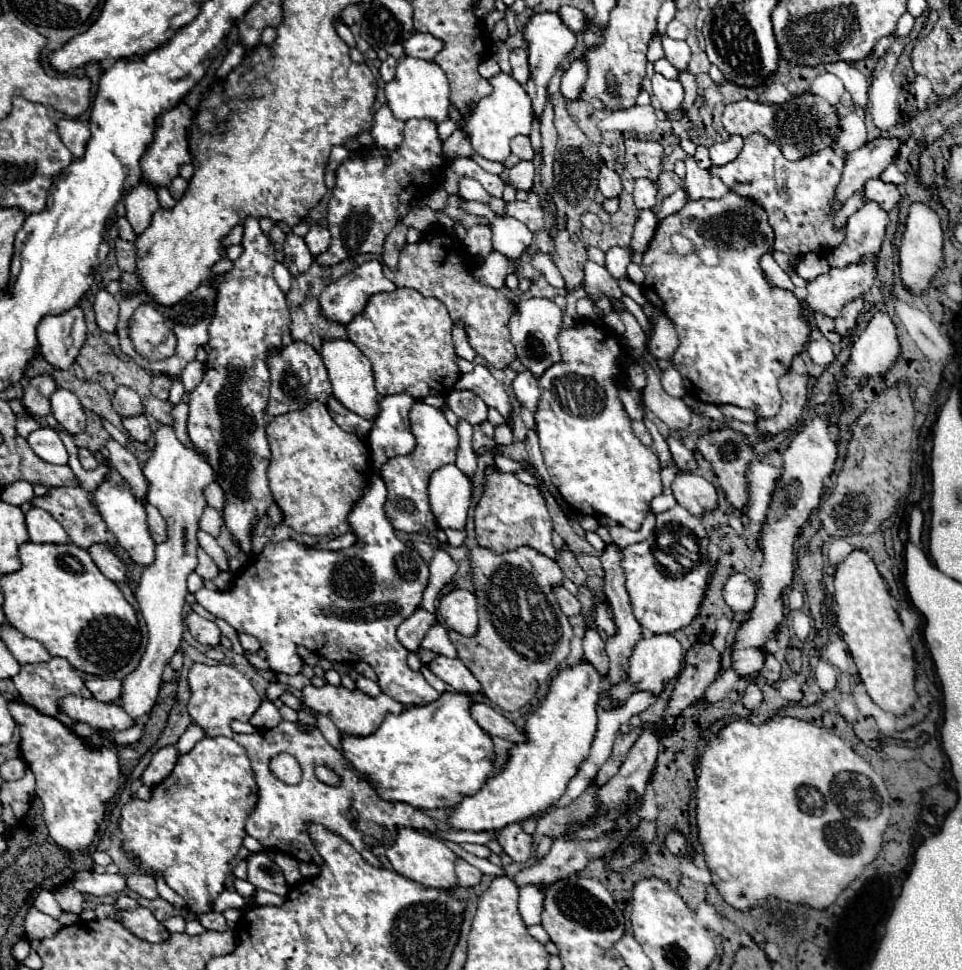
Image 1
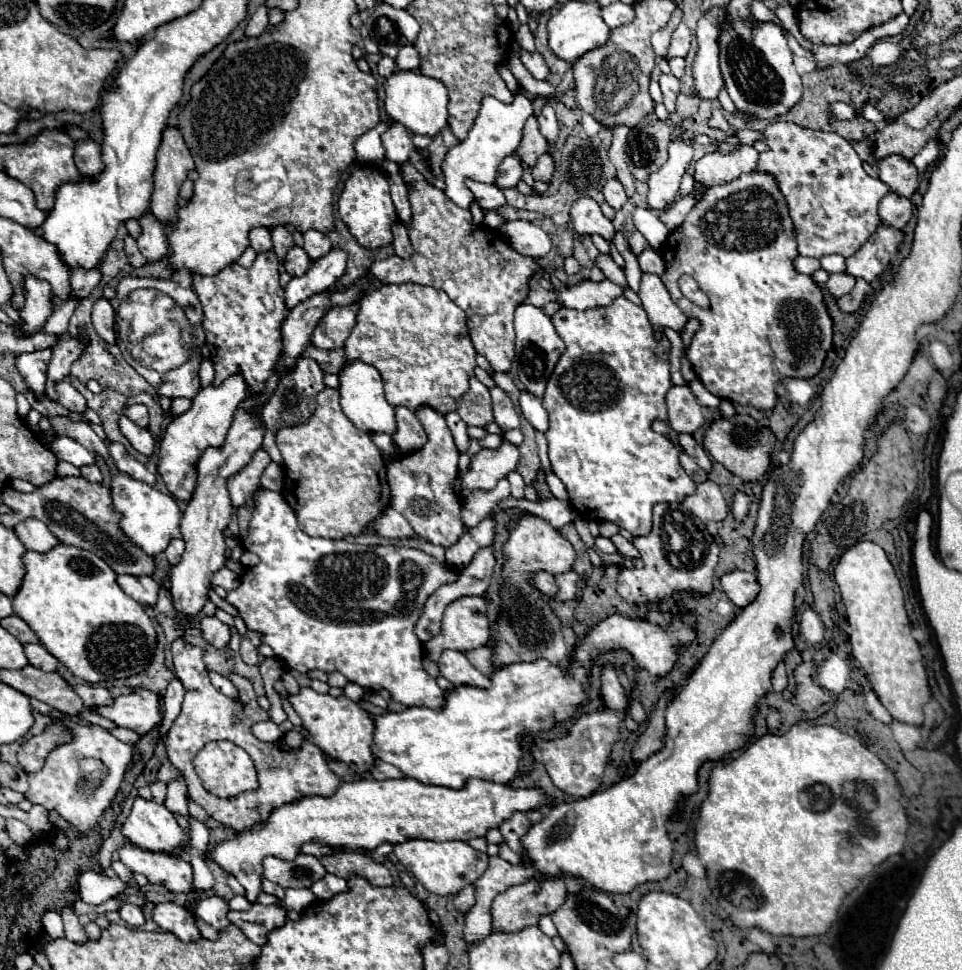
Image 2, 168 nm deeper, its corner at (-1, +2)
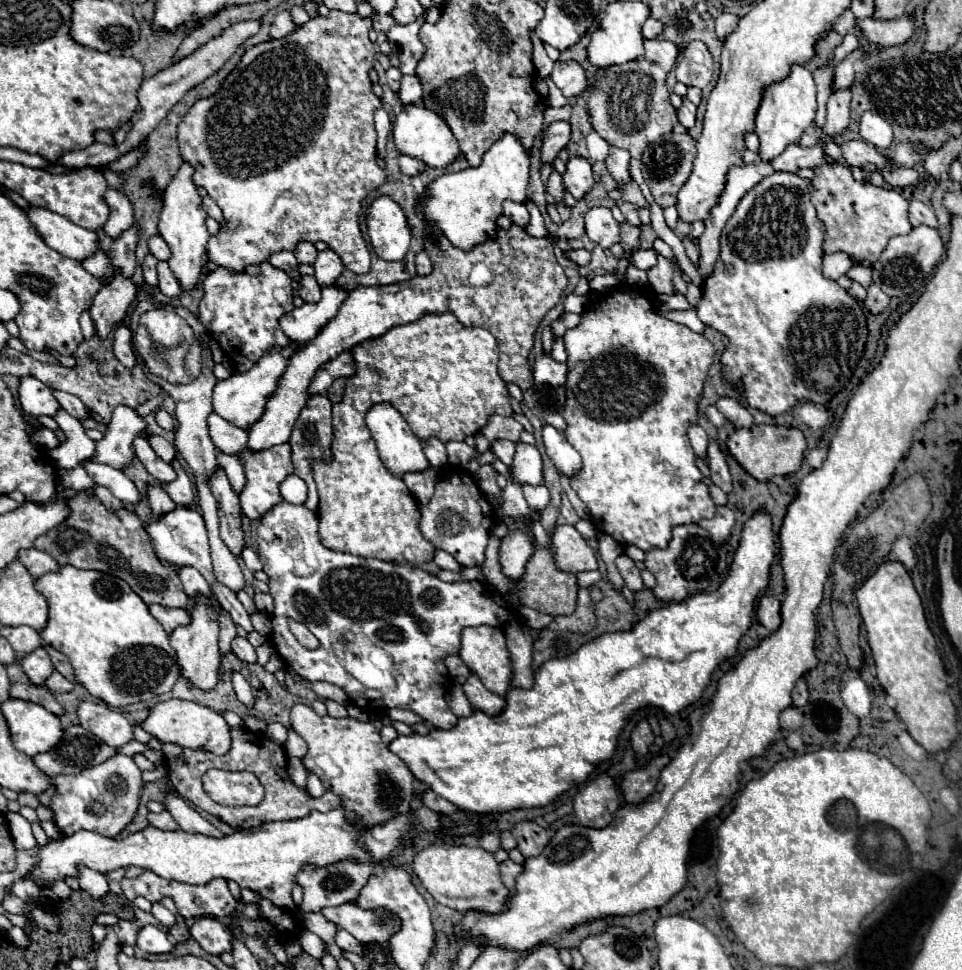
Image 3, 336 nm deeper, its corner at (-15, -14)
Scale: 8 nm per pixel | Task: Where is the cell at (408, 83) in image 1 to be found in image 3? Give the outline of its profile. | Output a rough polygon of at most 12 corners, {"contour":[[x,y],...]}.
{"contour":[[406,104],[394,120],[402,154],[446,168],[460,154],[446,120]]}

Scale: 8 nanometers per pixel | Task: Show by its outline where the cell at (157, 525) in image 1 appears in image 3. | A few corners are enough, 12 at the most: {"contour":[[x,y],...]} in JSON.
{"contour":[[192,566],[178,568],[188,596],[210,594],[208,582]]}

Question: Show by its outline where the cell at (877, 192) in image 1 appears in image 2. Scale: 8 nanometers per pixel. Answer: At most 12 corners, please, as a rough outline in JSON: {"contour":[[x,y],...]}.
{"contour":[[898,154],[880,160],[880,180],[900,196],[916,192],[920,174]]}

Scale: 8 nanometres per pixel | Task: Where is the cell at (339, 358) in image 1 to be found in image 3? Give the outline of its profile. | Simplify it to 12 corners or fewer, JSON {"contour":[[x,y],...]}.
{"contour":[[388,402],[366,412],[384,466],[402,476],[430,464]]}

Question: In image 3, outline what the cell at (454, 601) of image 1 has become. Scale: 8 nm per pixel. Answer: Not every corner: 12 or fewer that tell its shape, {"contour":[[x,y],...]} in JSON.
{"contour":[[464,628],[458,654],[504,696],[512,666],[502,628]]}

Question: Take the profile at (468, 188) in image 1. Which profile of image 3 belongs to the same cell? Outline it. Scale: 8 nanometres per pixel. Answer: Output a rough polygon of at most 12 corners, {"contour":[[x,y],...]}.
{"contour":[[506,200],[502,204],[504,216],[512,224],[526,226],[530,216],[524,204]]}

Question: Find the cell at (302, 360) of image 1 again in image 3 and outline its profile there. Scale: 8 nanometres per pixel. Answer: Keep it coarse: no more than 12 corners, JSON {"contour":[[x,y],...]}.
{"contour":[[314,394],[292,428],[294,474],[318,494],[310,460],[330,460],[332,402]]}

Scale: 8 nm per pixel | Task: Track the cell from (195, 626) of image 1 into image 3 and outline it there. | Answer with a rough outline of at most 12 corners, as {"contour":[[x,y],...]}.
{"contour":[[246,638],[232,640],[232,652],[246,664],[256,662],[256,650]]}

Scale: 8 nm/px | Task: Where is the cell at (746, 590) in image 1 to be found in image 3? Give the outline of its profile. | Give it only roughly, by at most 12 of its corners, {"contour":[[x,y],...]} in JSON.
{"contour":[[770,594],[758,600],[756,618],[768,632],[780,626],[780,602]]}

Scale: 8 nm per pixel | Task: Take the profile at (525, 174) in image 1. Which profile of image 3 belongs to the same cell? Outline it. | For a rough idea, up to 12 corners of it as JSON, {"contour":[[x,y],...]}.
{"contour":[[570,158],[562,174],[566,190],[580,200],[592,188],[592,168]]}

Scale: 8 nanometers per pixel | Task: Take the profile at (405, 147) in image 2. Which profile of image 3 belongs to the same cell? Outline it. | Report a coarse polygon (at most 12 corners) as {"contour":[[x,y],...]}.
{"contour":[[404,156],[398,158],[402,174],[416,176],[424,172],[422,160]]}

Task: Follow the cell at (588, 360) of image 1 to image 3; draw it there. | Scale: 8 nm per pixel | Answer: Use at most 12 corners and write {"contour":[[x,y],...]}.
{"contour":[[638,290],[564,334],[570,478],[618,544],[716,506],[686,428],[714,346]]}

